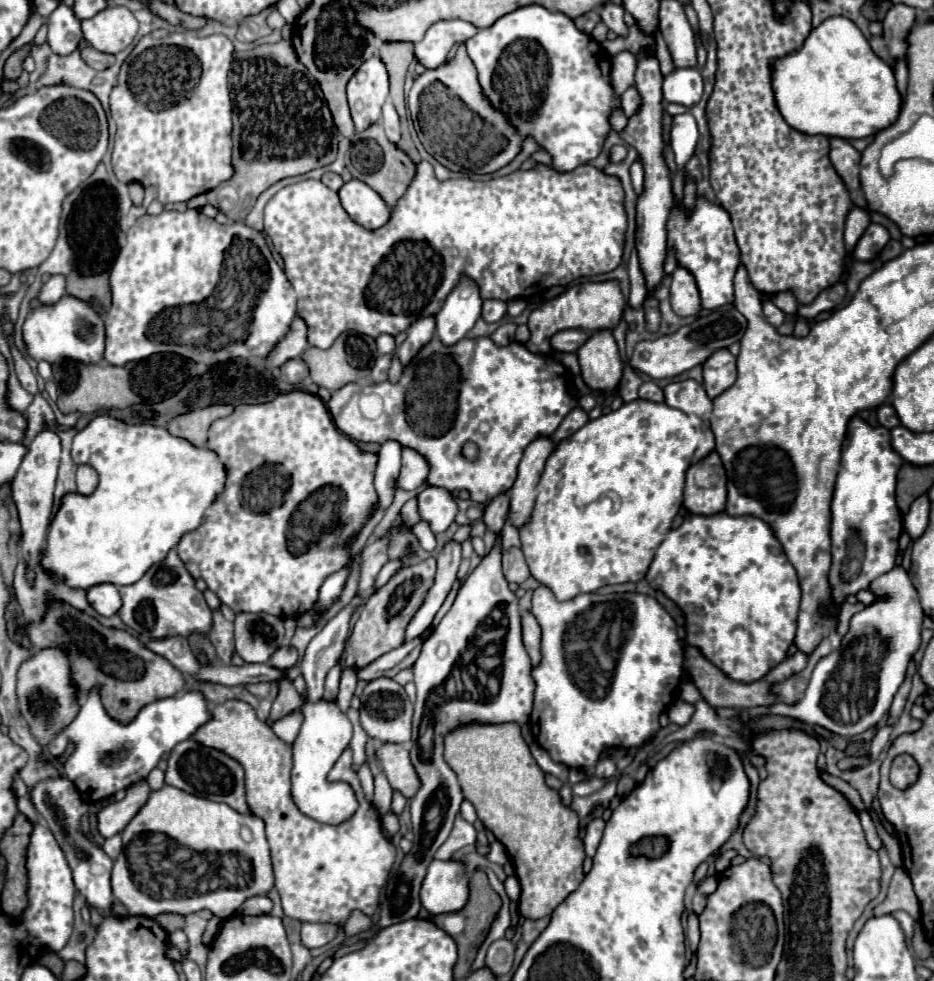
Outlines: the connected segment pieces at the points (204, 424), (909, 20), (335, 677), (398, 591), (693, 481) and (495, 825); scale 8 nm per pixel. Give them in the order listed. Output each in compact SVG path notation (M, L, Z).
M211 404L207 408L199 408L199 410L191 410L191 412L185 412L185 414L175 416L169 422L167 430L173 436L185 438L185 440L189 440L195 446L205 446L207 444L209 426L215 420L229 416L231 412L233 412L233 406L231 404Z
M893 4L883 18L883 36L874 36L869 40L870 46L885 62L905 56L905 36L917 18L917 10L905 4Z
M337 662L329 674L327 674L327 680L325 680L325 702L335 702L337 700L337 692L339 692L339 678L341 678L341 670L343 670L343 664Z
M427 558L423 562L417 562L409 568L395 572L391 580L369 598L353 628L353 634L349 636L349 642L345 644L345 652L343 652L345 668L363 668L373 660L377 660L379 656L403 644L405 626L409 624L417 608L423 604L423 598L431 588L433 578L435 578L435 558Z
M713 450L701 462L691 464L685 480L683 506L691 514L717 514L725 510L727 476L719 454Z
M473 722L473 724L465 724L465 726L459 726L455 730L451 730L447 736L445 736L445 760L447 764L453 768L453 772L457 774L459 778L459 784L461 784L461 790L463 790L463 796L475 806L477 810L477 816L479 820L485 824L485 828L489 828L495 838L507 848L507 854L511 858L511 862L515 864L515 870L517 870L517 878L521 882L521 900L519 900L519 910L523 916L527 918L543 918L543 916L549 916L581 882L583 882L583 860L585 860L585 850L583 850L583 842L579 842L577 834L579 834L579 818L577 814L571 810L571 808L565 808L559 800L559 792L557 790L551 790L547 784L545 784L545 774L543 770L537 766L537 762L533 760L531 752L529 752L529 746L525 744L525 740L521 738L521 728L515 724L515 722L507 722L507 724L479 724L479 722Z

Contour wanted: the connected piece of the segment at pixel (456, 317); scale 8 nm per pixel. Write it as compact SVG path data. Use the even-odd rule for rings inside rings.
M473 280L469 282L471 284L457 284L435 316L435 334L445 344L455 344L461 338L465 338L465 334L481 317L483 298L479 294L477 284Z

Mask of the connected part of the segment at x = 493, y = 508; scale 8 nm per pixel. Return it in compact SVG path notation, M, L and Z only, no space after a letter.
M501 494L485 508L483 522L485 522L487 530L497 536L503 530L503 524L507 522L507 516L509 516L509 494Z

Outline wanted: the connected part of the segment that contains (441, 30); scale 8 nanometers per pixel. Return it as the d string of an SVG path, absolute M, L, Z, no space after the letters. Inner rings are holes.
M439 20L435 22L425 38L415 44L415 56L425 68L437 68L445 62L447 52L453 44L461 44L477 34L477 28L465 20Z

